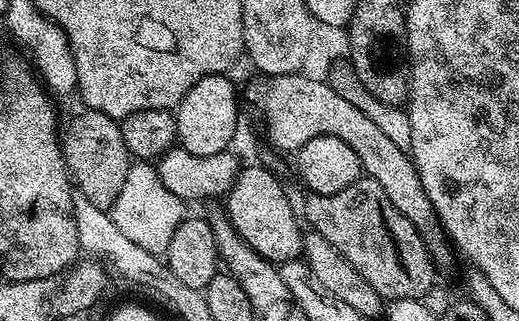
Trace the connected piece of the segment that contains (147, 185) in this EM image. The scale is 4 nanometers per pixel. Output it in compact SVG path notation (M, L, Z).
M149 161L130 162L127 181L123 181L123 189L111 212L115 225L120 232L139 245L140 248L150 251L153 255L164 256L167 245L171 245L171 237L175 229L187 217L186 200L175 197L163 181L159 181L157 168Z

